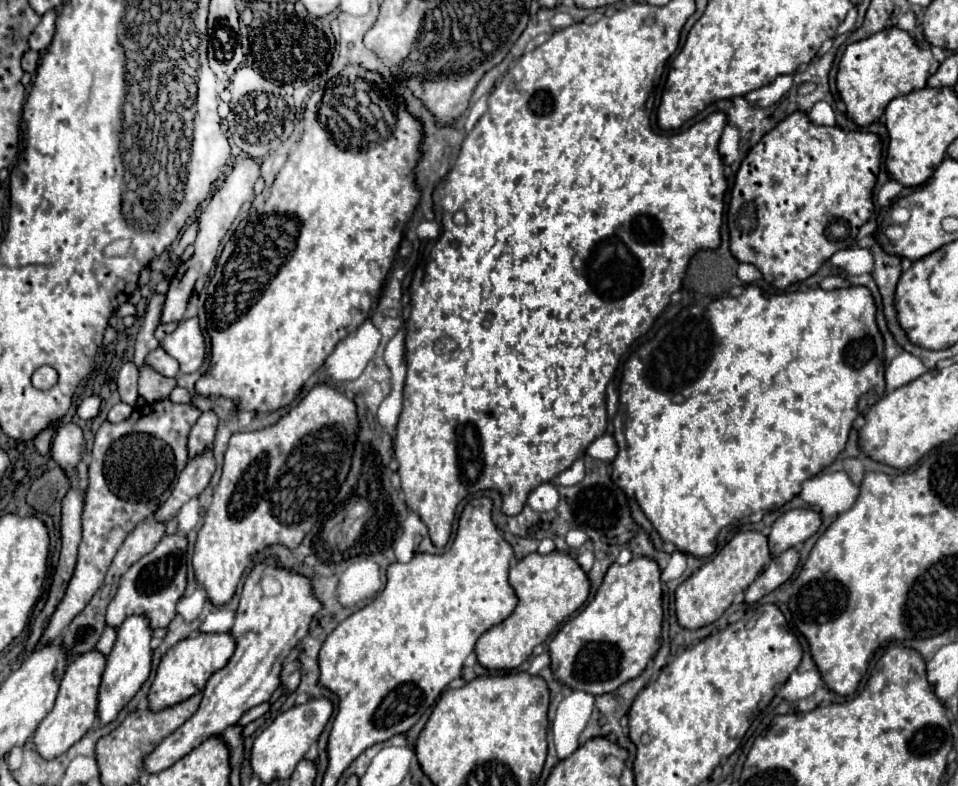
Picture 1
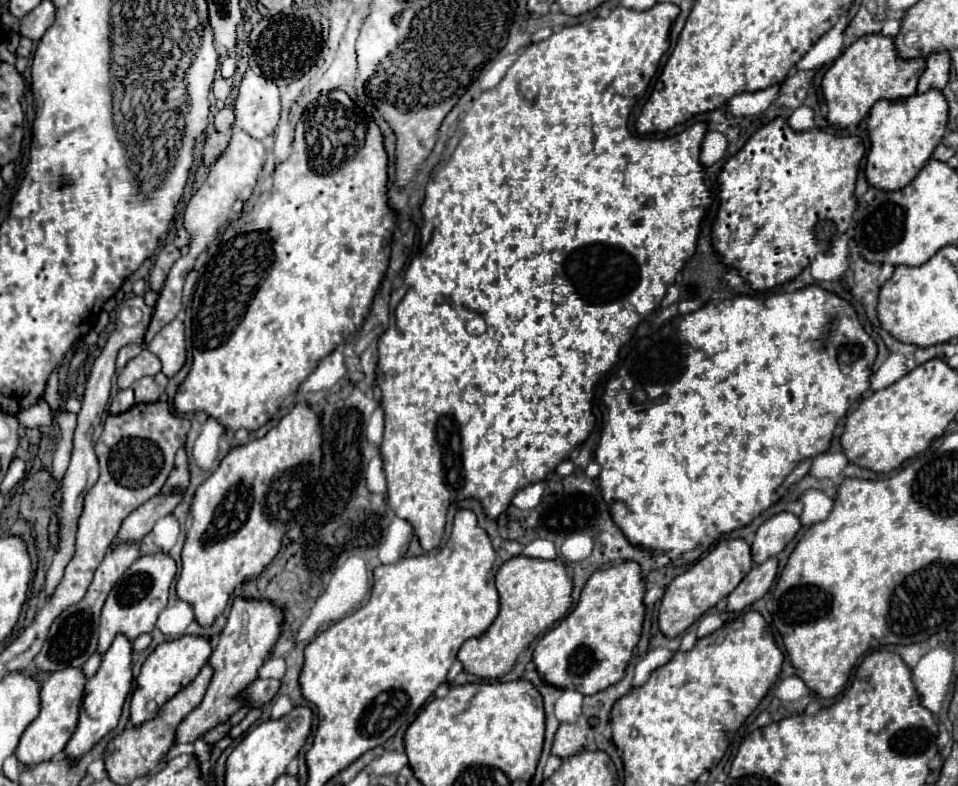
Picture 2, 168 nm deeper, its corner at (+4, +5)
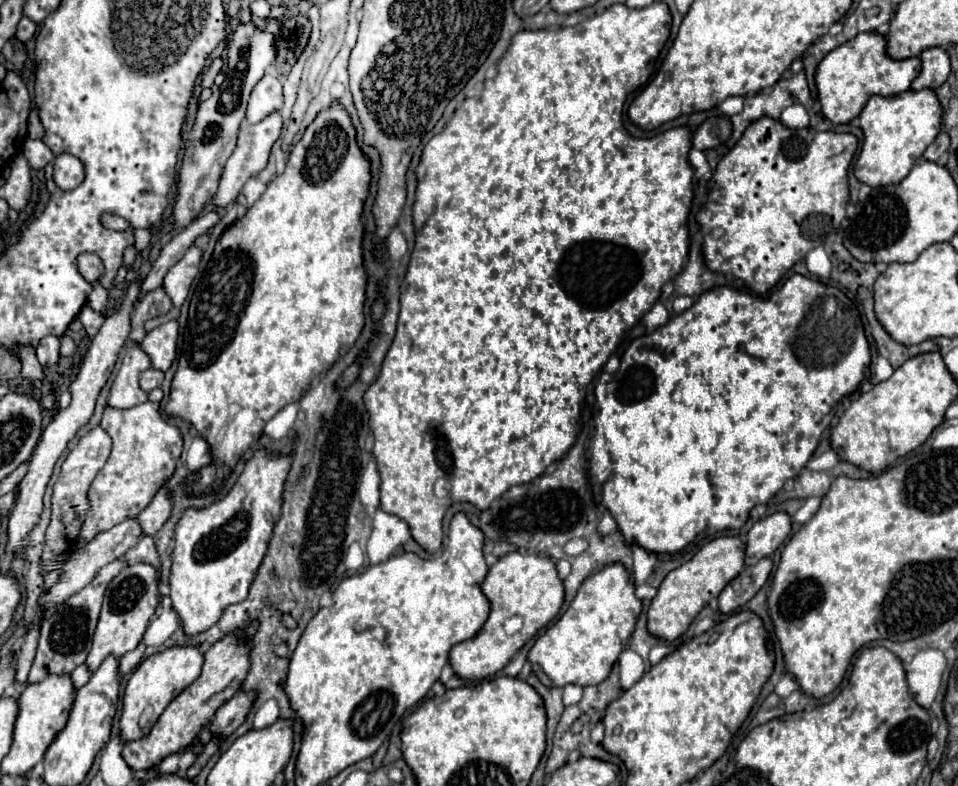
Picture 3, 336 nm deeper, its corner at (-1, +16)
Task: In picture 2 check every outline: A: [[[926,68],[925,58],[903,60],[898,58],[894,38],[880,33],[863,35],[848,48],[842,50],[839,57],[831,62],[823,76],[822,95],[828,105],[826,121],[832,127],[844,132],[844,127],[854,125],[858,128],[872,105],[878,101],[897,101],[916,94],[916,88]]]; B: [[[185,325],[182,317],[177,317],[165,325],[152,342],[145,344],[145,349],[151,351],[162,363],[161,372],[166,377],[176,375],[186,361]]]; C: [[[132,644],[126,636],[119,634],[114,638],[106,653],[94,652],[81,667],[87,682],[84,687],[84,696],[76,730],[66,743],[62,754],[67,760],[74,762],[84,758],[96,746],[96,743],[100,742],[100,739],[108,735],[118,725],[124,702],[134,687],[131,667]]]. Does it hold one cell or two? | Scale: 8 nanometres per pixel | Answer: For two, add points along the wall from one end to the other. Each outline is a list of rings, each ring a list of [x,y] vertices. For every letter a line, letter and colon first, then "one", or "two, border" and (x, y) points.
A: one
B: one
C: two, border (102, 654), (99, 667), (87, 680)

